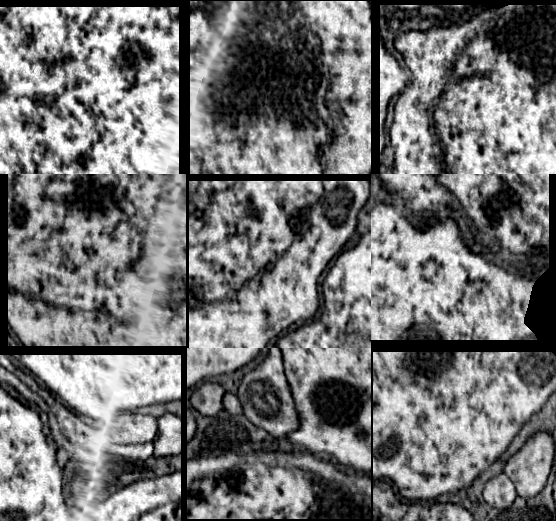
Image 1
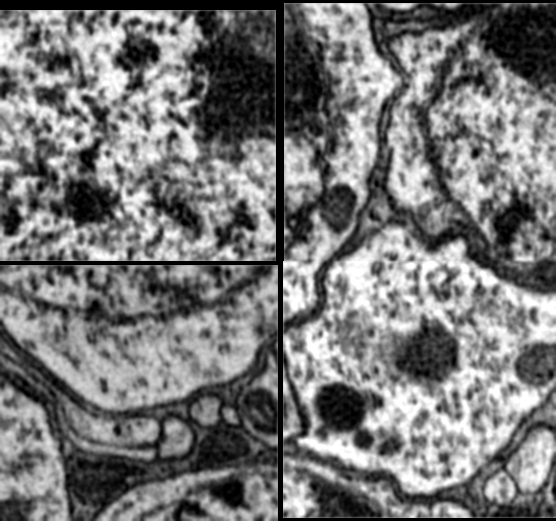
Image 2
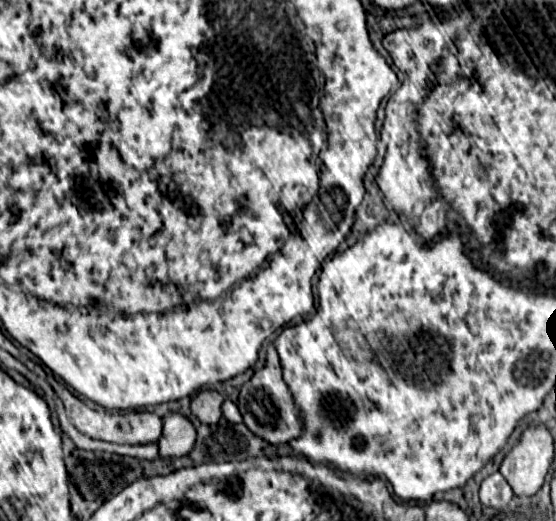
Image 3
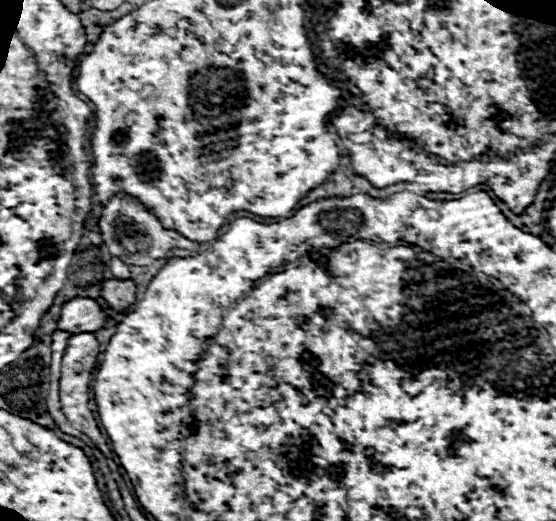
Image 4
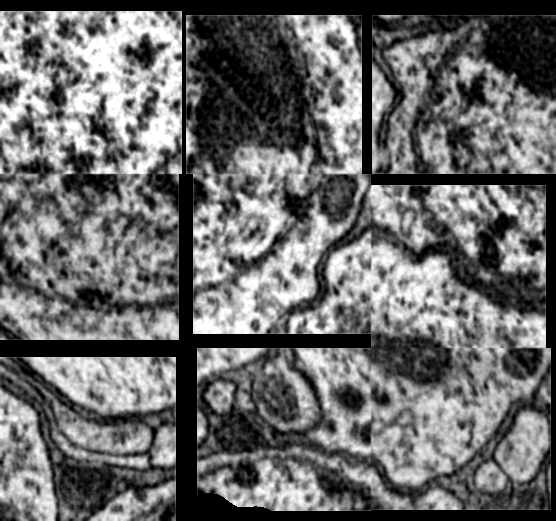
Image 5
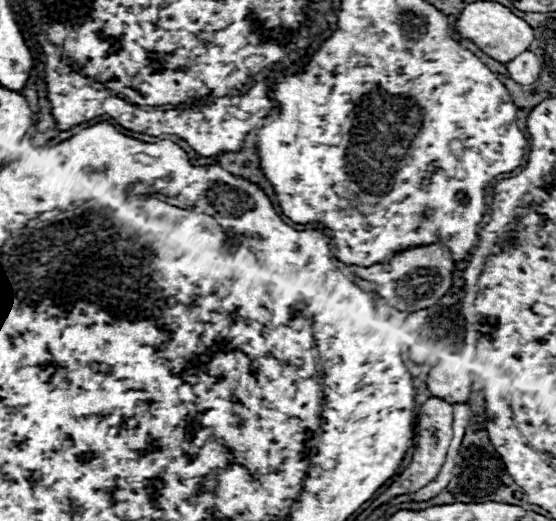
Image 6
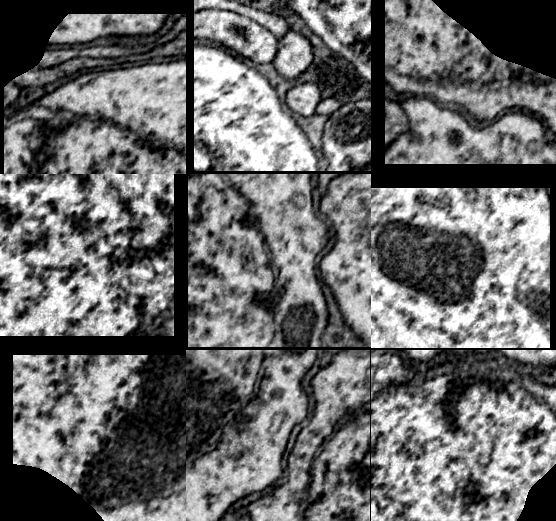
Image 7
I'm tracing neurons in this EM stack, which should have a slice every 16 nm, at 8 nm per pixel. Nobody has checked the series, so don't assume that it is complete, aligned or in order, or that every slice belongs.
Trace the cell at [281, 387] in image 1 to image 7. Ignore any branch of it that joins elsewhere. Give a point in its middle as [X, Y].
[360, 133]

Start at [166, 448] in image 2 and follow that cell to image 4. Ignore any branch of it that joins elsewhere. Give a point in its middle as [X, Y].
[81, 314]

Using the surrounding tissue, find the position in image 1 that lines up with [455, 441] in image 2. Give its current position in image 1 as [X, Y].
[454, 443]

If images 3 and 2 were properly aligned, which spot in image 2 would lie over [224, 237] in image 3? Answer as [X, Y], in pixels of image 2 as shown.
[221, 246]

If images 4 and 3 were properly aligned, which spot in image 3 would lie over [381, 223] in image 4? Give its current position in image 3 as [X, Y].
[339, 169]

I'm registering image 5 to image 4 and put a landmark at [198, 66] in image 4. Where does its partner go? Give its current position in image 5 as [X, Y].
[442, 373]

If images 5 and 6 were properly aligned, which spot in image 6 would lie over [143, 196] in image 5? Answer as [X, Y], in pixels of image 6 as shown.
[213, 384]

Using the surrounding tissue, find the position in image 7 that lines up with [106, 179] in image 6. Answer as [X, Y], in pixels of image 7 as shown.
[239, 441]

